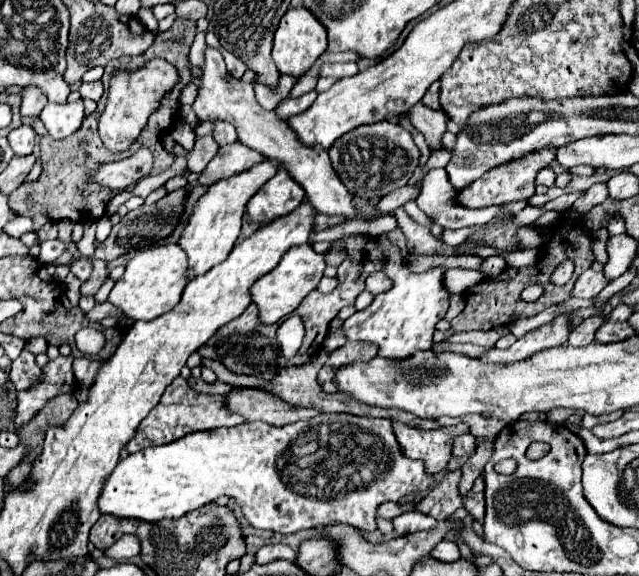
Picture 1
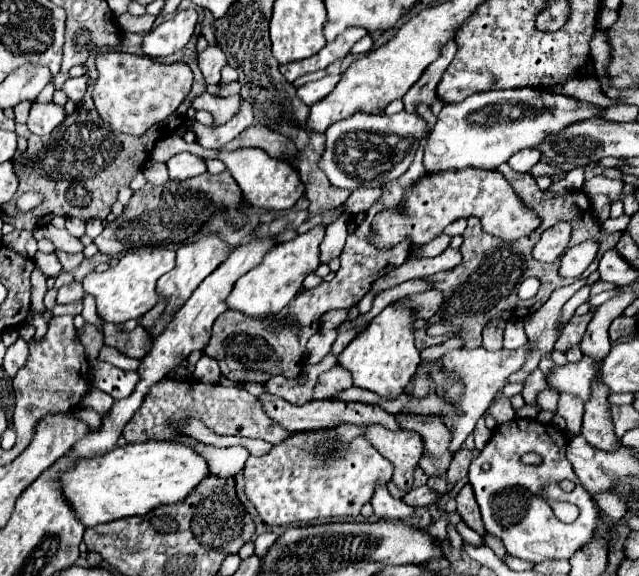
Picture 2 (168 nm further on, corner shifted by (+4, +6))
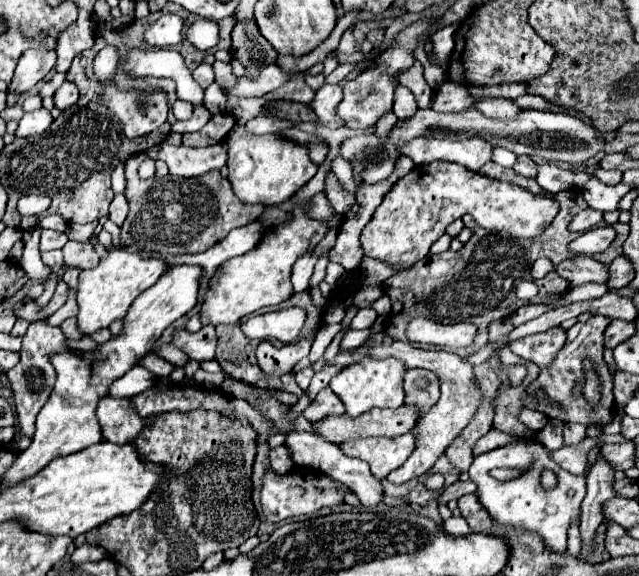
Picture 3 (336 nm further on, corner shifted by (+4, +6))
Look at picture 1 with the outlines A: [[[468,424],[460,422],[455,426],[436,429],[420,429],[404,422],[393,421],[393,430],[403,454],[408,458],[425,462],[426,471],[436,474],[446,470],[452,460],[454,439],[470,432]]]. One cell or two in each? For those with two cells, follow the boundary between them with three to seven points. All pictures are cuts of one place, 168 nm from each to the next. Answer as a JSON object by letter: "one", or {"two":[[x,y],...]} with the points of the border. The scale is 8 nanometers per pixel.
{"A":"one"}

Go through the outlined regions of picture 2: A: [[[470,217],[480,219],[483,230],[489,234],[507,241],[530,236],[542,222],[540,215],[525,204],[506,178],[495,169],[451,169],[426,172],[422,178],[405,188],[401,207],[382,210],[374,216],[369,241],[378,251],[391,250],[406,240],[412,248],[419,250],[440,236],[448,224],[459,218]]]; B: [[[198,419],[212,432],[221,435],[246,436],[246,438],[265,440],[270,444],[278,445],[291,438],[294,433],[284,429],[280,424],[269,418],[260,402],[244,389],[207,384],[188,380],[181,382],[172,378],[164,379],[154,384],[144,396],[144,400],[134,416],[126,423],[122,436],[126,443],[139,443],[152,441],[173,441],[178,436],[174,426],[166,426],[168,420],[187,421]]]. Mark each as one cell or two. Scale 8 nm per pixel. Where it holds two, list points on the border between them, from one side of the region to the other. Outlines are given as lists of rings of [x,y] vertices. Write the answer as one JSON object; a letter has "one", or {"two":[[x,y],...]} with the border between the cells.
{"A":"one","B":"one"}

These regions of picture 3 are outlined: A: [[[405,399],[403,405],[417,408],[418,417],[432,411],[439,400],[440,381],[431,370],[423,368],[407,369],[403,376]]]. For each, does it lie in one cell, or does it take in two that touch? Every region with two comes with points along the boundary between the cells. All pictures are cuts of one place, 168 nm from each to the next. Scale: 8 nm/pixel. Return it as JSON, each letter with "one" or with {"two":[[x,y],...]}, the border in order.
{"A":"one"}

